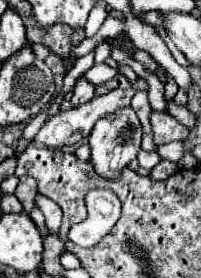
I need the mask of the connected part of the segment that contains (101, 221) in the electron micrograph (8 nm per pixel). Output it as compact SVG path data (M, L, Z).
M97 188L97 190L91 190L87 196L113 196L113 222L109 218L111 214L103 206L91 204L87 208L87 212L89 212L87 220L81 222L81 224L73 224L69 228L69 240L77 246L83 246L83 248L89 248L89 246L97 244L97 240L113 228L113 224L119 220L119 214L121 214L121 202L111 190Z

